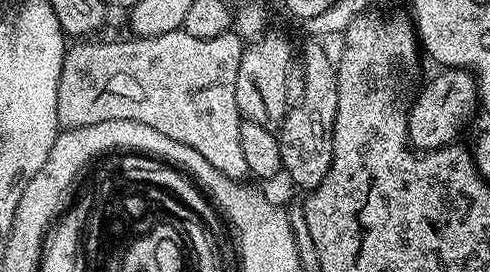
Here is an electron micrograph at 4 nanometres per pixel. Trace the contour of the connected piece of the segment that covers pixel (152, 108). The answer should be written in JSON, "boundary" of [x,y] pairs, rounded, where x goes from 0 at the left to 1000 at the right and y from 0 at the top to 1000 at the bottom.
{"boundary":[[[351,110],[333,132],[314,140],[265,136],[265,154],[190,154],[198,147],[165,147],[159,169],[143,165],[133,188],[129,250],[120,279],[120,338],[116,342],[116,441],[127,467],[151,478],[178,456],[202,456],[210,441],[276,441],[284,456],[300,456],[300,471],[316,471],[316,485],[333,485],[333,500],[349,500],[349,515],[365,515],[365,529],[382,529],[382,544],[398,544],[431,618],[447,618],[455,647],[498,658],[508,640],[504,585],[496,574],[496,540],[488,533],[488,471],[496,445],[484,371],[480,368],[480,294],[488,265],[488,221],[496,158],[480,121],[449,125],[431,147],[406,147],[398,132],[382,132],[378,114]]]}

